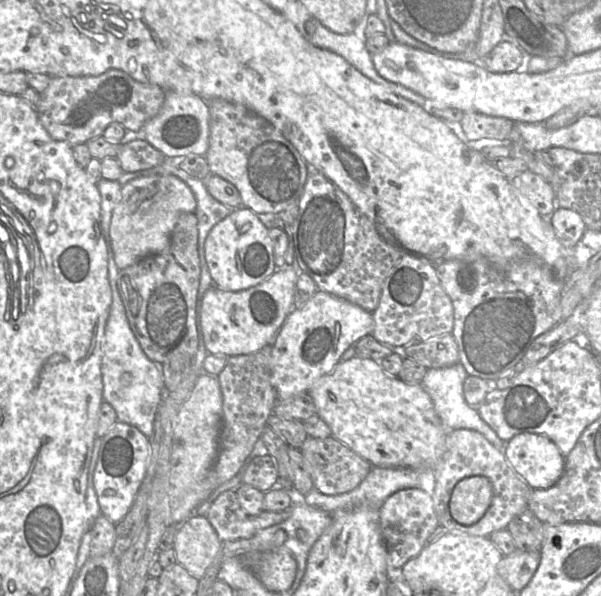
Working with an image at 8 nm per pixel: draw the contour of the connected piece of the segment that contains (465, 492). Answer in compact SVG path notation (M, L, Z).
M471 476L460 480L453 488L449 512L461 525L473 525L486 513L492 499L492 484L484 476Z

